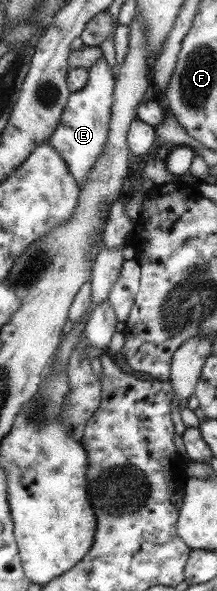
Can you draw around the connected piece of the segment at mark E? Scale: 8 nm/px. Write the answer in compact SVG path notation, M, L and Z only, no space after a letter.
M98 57L98 61L87 72L86 85L76 92L70 93L64 110L62 110L60 123L48 138L48 143L64 160L72 179L74 179L74 184L78 188L82 187L82 183L86 183L88 169L94 165L96 157L100 156L102 149L104 149L106 135L108 135L110 107L112 107L114 100L112 95L115 71L108 67L104 57Z

